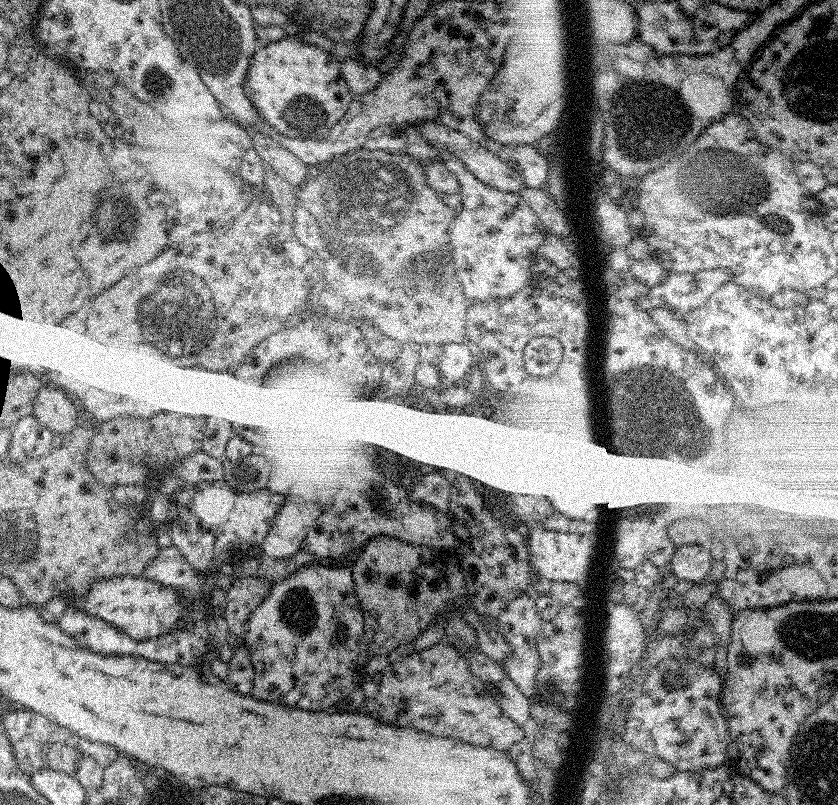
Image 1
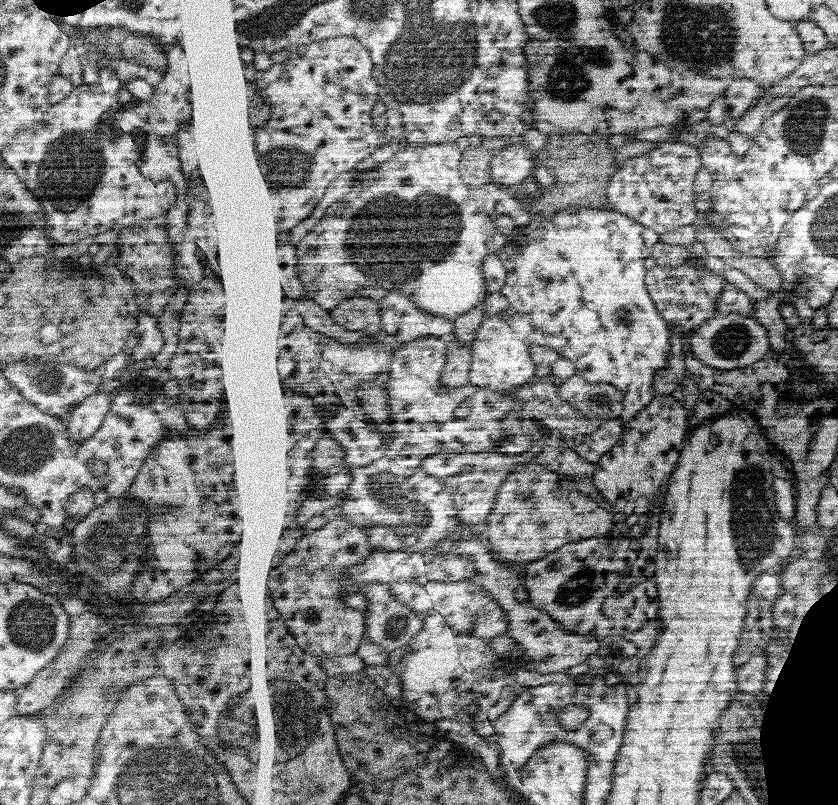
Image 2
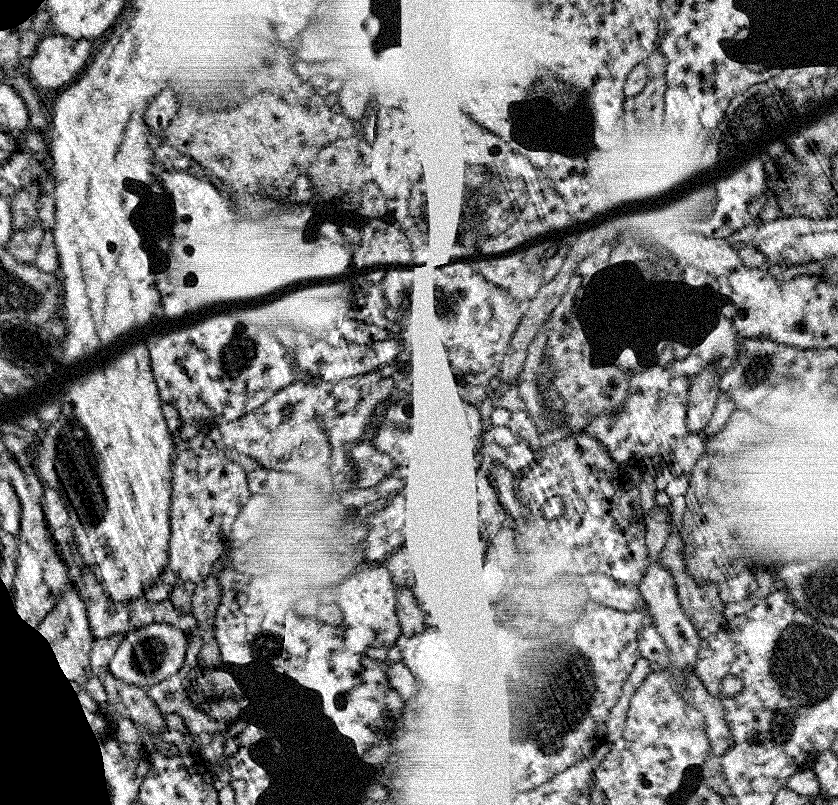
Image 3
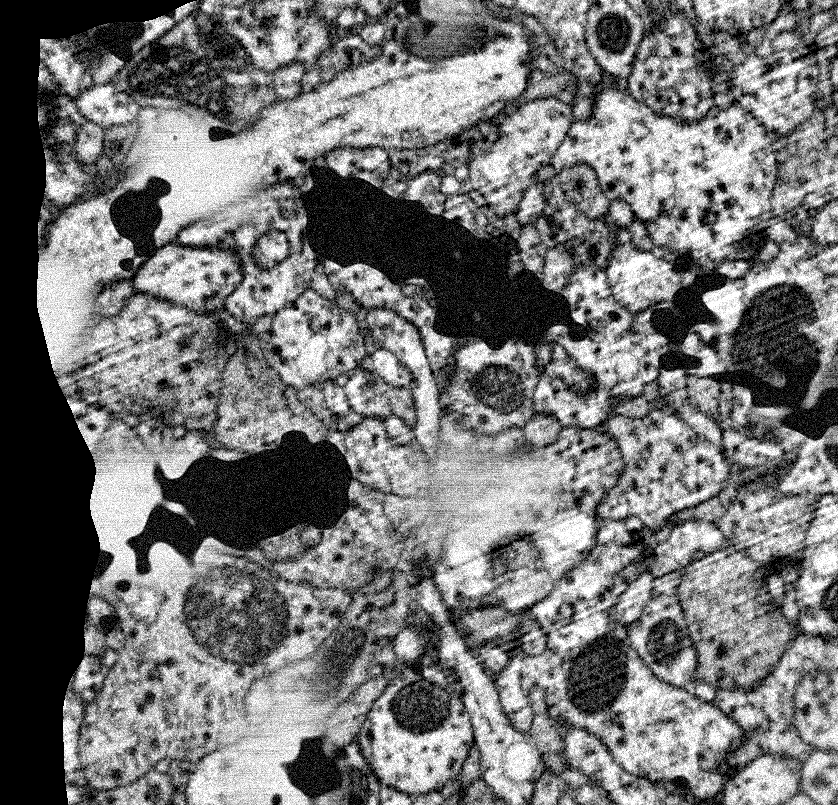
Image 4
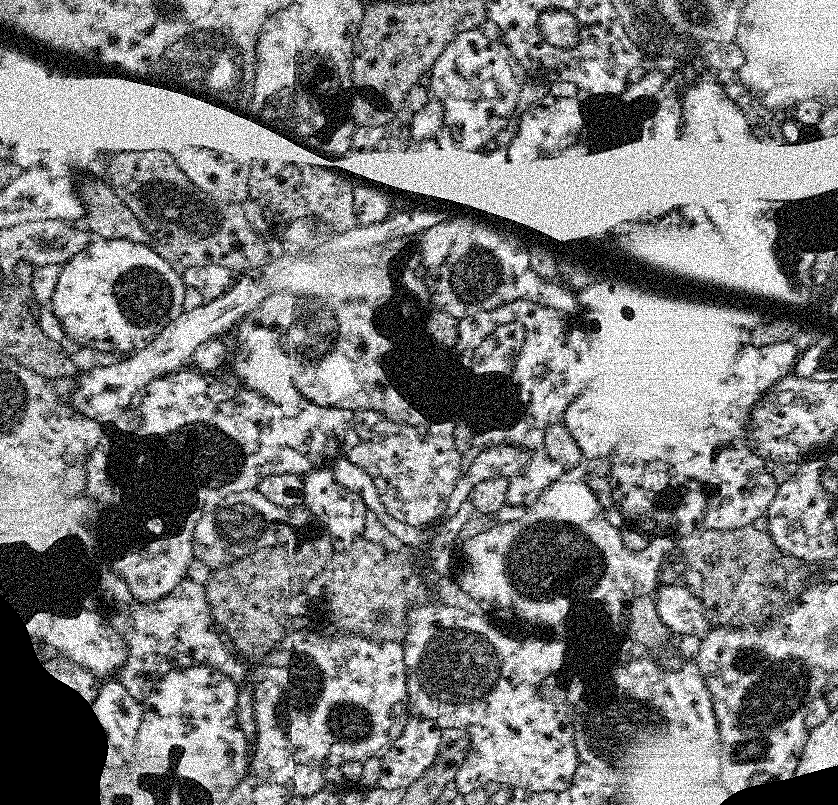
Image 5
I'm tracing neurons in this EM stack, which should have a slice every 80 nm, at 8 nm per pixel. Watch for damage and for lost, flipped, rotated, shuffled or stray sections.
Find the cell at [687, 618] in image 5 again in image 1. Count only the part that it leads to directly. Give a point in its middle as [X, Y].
[691, 563]

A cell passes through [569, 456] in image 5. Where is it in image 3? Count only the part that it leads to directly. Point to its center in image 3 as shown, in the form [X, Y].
[403, 563]

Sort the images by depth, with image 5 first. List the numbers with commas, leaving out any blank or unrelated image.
5, 4, 2, 3, 1

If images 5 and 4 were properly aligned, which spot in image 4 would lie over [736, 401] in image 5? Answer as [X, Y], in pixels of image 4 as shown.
[642, 141]

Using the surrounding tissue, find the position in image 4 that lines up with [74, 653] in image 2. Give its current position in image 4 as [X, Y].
[391, 670]

